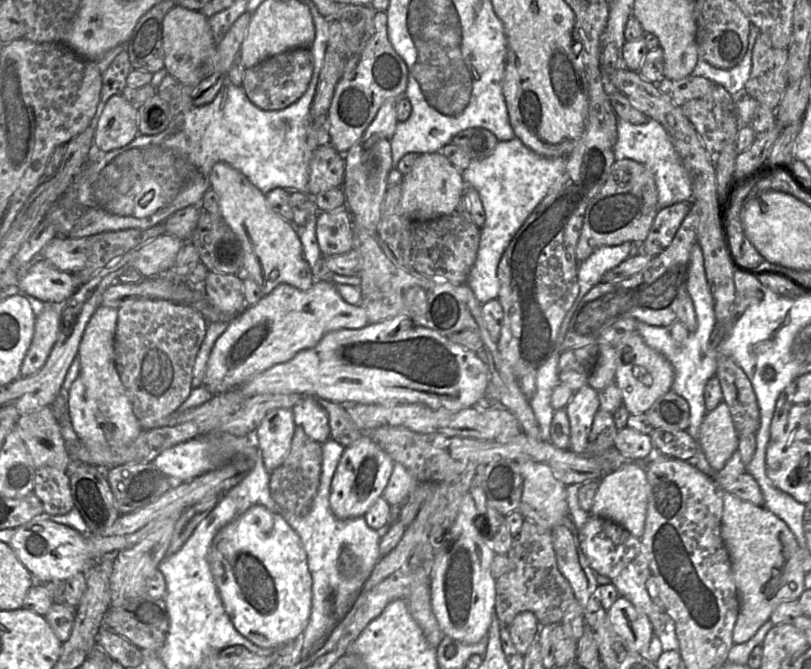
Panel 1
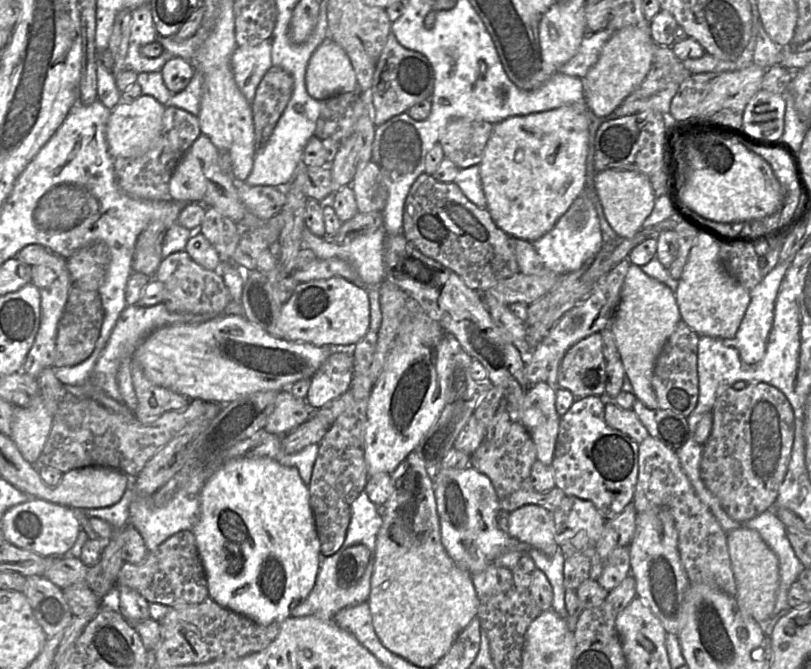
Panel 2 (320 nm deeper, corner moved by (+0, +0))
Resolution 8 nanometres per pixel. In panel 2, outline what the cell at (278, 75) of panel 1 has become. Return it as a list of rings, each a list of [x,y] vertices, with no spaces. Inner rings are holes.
[[[271,66],[256,90],[252,106],[255,128],[255,153],[269,140],[292,92],[293,77],[284,69]]]

